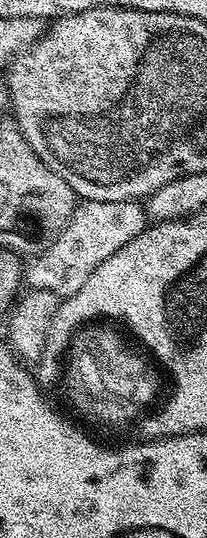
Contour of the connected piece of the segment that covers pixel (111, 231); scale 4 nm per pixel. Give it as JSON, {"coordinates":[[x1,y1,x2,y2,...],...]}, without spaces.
{"coordinates":[[86,201,77,204,63,233,40,257,29,257,25,262,25,284,29,288,46,290,57,298,70,297,80,291,90,275,108,257,136,238,146,227,146,209,135,201]]}

